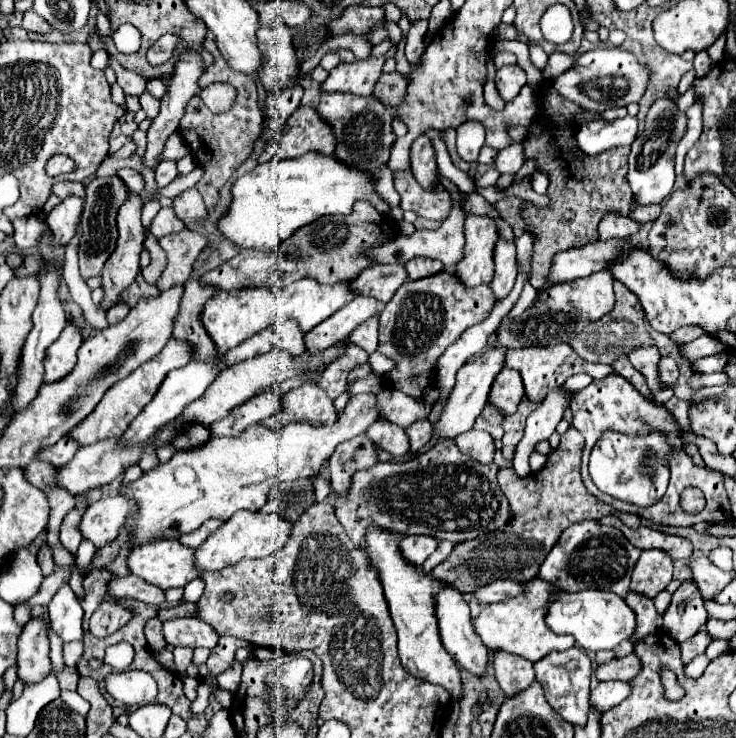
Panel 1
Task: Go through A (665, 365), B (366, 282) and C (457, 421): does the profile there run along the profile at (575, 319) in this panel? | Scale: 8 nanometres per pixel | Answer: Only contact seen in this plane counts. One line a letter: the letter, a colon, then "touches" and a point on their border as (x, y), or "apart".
A: apart
B: apart
C: touches (503, 345)

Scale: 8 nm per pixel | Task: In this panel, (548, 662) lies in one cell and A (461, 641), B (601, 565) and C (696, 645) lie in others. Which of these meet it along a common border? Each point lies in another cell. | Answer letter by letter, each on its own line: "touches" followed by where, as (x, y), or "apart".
A: apart
B: apart
C: apart

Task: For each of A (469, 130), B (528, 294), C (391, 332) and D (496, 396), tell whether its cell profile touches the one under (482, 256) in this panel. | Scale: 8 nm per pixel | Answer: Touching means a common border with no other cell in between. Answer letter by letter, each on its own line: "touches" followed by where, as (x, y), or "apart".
A: apart
B: apart
C: touches (466, 284)
D: apart

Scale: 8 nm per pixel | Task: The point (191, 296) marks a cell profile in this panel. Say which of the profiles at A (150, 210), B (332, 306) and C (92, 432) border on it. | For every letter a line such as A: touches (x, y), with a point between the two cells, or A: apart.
A: apart
B: touches (204, 324)
C: touches (188, 343)

